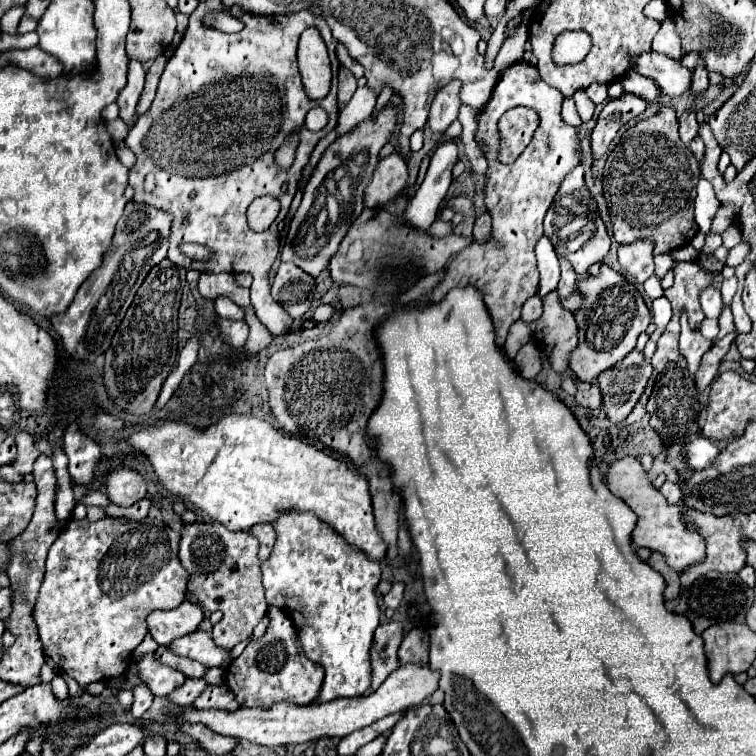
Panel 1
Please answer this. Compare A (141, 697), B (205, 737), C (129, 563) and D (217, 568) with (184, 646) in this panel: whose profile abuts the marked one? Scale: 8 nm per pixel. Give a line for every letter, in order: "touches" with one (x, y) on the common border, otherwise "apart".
A: apart
B: apart
C: apart
D: touches (216, 644)

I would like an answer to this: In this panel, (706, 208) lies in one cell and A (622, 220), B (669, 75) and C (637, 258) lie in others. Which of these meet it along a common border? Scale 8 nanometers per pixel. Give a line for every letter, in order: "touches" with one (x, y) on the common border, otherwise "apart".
A: touches (693, 204)
B: apart
C: apart

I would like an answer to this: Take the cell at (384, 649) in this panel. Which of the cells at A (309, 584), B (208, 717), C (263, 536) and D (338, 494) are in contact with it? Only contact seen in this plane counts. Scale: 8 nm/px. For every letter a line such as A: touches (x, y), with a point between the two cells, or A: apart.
A: touches (369, 653)
B: touches (387, 677)
C: apart
D: apart

